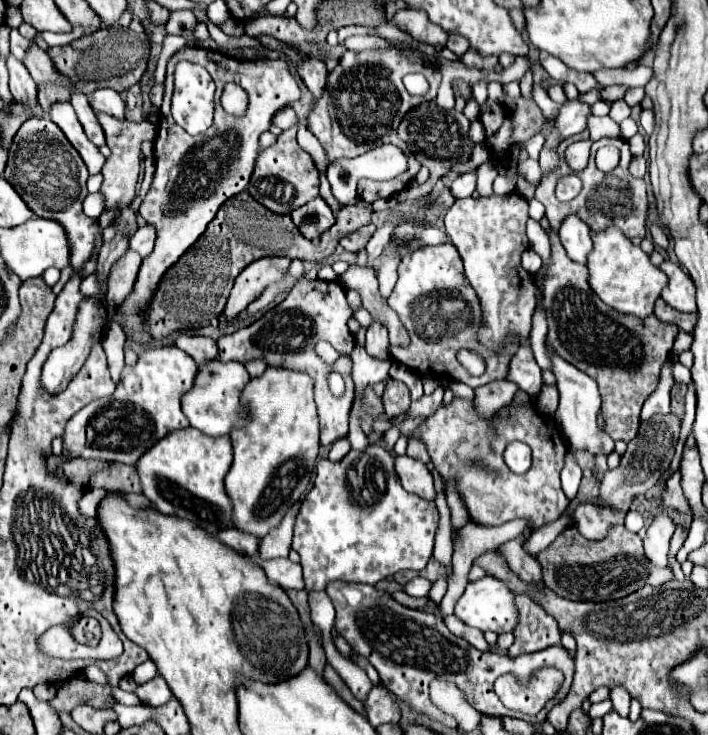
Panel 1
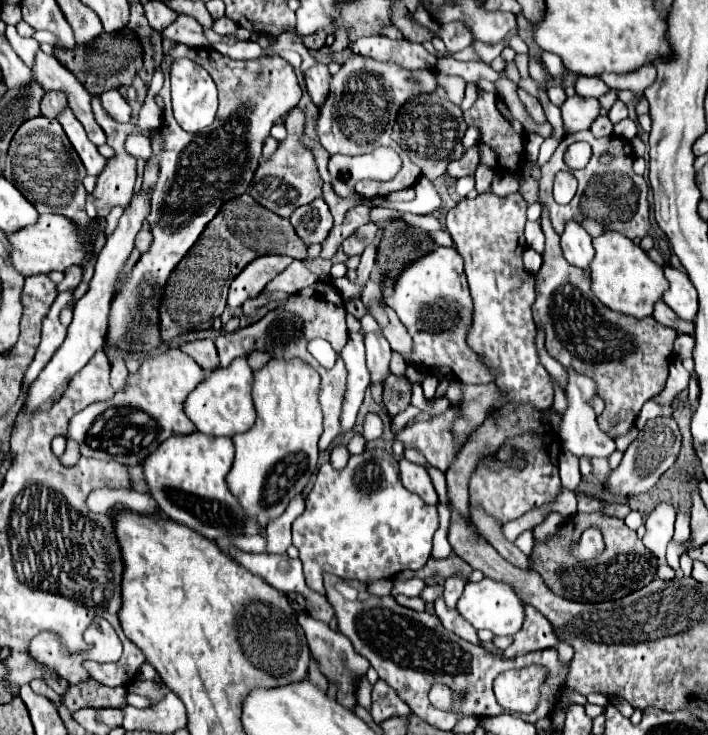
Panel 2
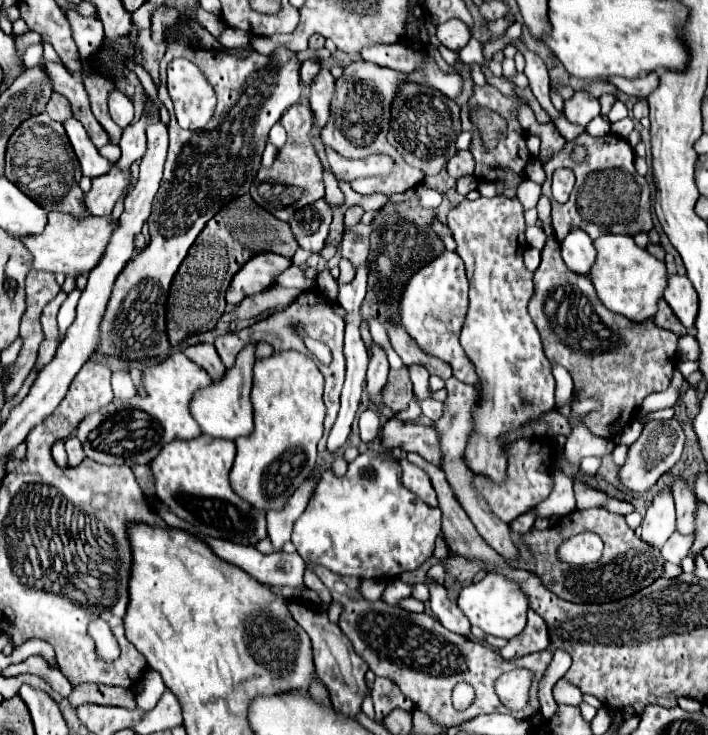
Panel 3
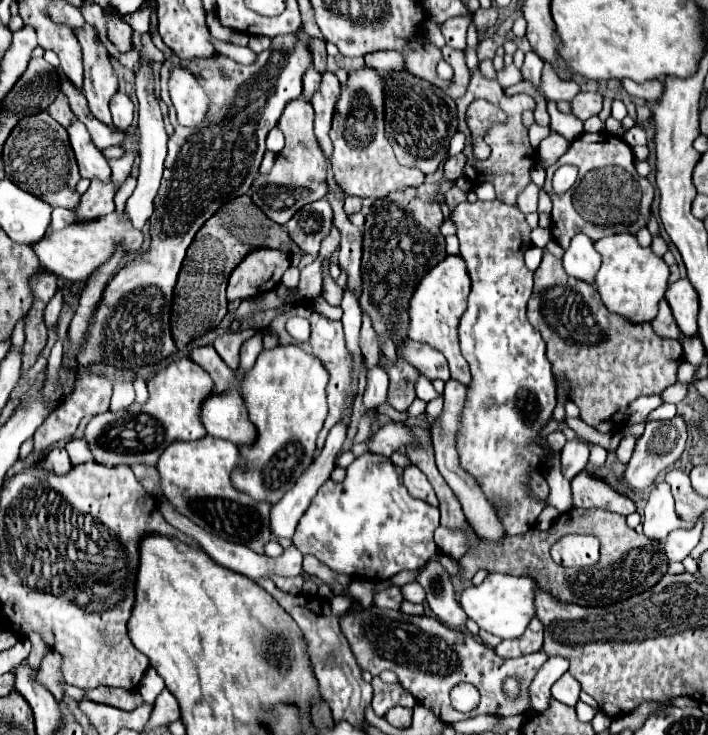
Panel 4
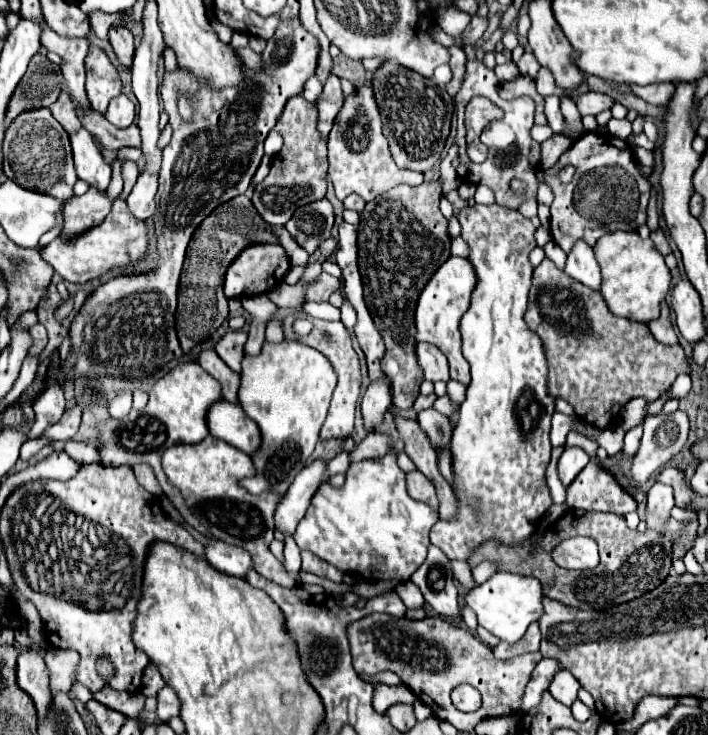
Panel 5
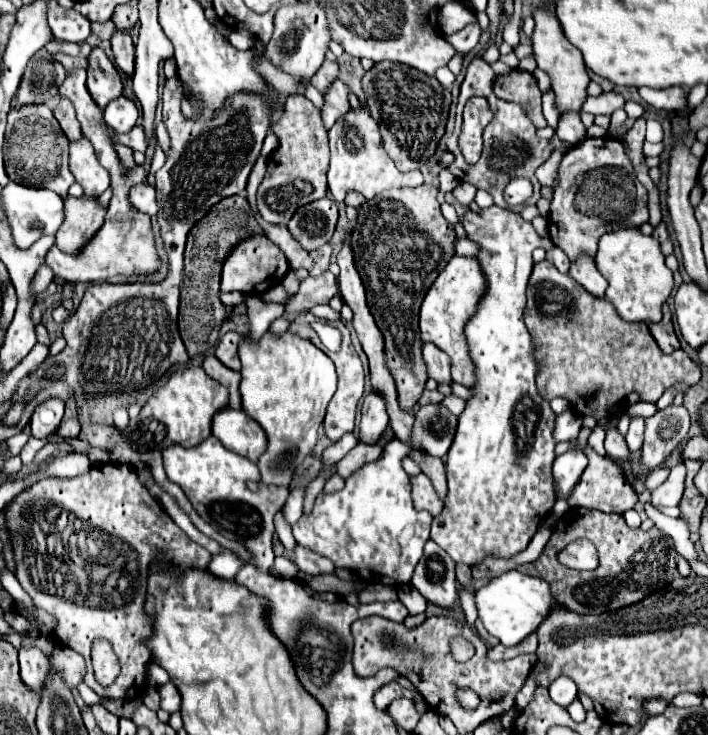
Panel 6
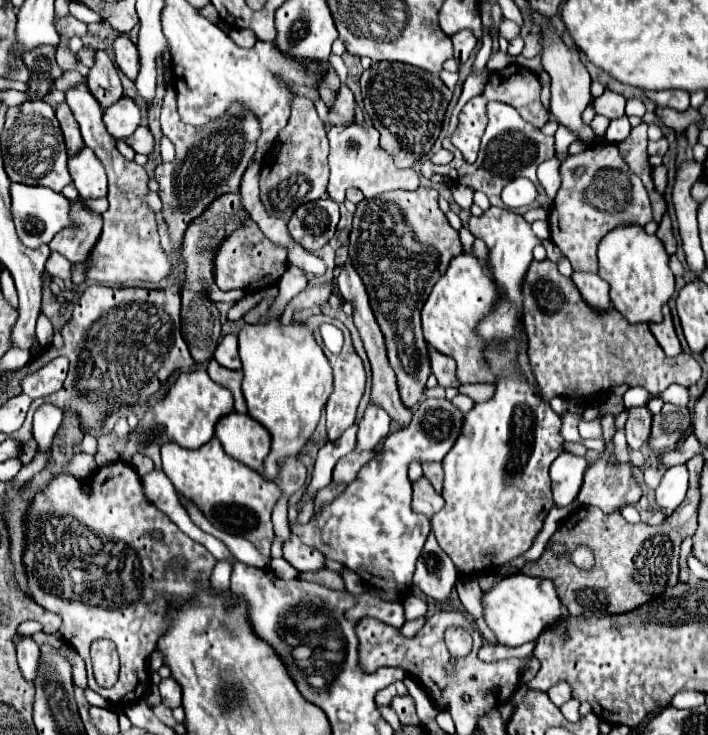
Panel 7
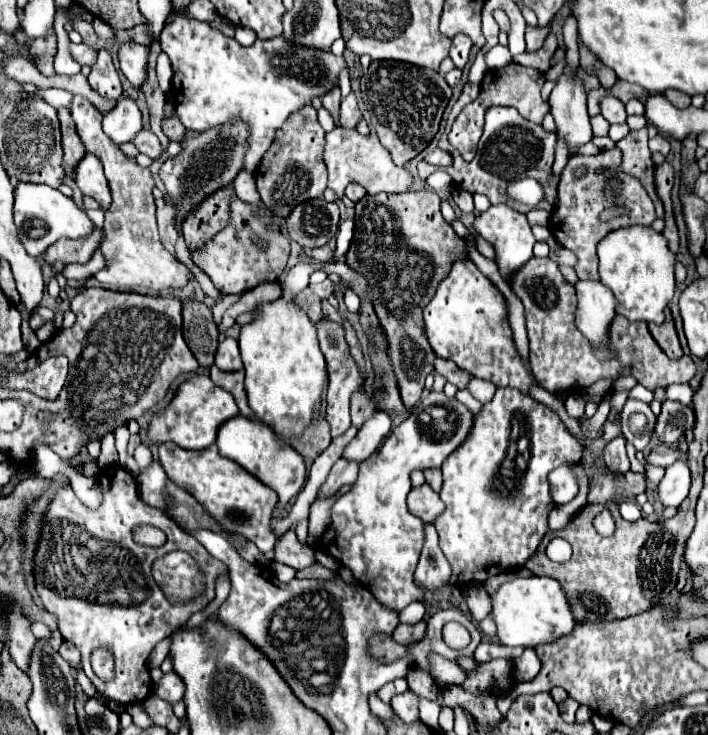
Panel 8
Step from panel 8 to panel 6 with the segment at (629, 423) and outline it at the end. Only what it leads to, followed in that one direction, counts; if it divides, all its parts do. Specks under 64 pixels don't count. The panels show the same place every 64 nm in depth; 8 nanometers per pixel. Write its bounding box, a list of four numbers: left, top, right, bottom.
[626,416,644,452]

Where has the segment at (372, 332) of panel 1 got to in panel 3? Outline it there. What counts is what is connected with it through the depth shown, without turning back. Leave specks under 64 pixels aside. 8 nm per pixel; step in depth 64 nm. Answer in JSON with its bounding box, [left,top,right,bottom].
[366,344,390,402]

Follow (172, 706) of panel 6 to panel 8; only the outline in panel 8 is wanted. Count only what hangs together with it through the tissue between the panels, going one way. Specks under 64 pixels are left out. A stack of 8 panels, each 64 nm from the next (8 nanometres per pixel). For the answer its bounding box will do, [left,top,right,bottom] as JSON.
[156,670,186,704]

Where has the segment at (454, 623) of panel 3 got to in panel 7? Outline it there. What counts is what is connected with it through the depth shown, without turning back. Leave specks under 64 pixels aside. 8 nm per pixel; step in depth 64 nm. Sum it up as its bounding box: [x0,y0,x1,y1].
[414,532,458,602]

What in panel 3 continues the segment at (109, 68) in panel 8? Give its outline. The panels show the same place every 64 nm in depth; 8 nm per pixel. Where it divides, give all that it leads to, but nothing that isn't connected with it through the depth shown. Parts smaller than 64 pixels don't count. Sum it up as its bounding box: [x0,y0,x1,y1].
[66,8,122,144]

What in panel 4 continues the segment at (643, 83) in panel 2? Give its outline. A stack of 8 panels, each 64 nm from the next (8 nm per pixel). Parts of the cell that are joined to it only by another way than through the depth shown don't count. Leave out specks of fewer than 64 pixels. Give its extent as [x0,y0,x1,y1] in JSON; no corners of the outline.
[622,80,662,102]

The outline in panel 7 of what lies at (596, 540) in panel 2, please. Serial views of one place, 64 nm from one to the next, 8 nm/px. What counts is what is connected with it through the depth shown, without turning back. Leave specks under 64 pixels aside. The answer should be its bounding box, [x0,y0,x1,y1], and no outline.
[570,548,594,568]

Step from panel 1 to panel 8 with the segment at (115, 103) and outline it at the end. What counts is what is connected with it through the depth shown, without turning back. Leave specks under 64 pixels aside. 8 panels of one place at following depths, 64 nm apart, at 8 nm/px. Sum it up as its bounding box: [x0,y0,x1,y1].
[104,98,142,144]

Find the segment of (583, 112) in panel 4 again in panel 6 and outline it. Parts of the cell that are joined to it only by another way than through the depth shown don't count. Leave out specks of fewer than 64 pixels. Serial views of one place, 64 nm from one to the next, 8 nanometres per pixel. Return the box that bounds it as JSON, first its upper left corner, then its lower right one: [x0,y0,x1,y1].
[584,92,624,114]

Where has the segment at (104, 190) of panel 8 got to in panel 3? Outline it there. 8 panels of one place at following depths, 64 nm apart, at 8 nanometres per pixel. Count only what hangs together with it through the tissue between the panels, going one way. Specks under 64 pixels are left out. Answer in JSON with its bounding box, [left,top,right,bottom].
[64,118,110,178]

